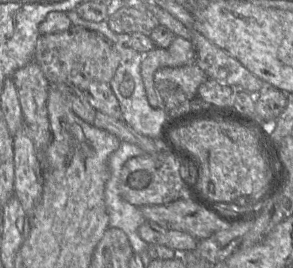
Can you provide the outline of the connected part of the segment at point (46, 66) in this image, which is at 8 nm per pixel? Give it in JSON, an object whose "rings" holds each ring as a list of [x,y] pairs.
{"rings":[[[72,25],[63,32],[40,35],[36,43],[35,60],[51,87],[59,83],[70,83],[83,91],[93,82],[109,84],[121,57],[114,44],[102,34]]]}

